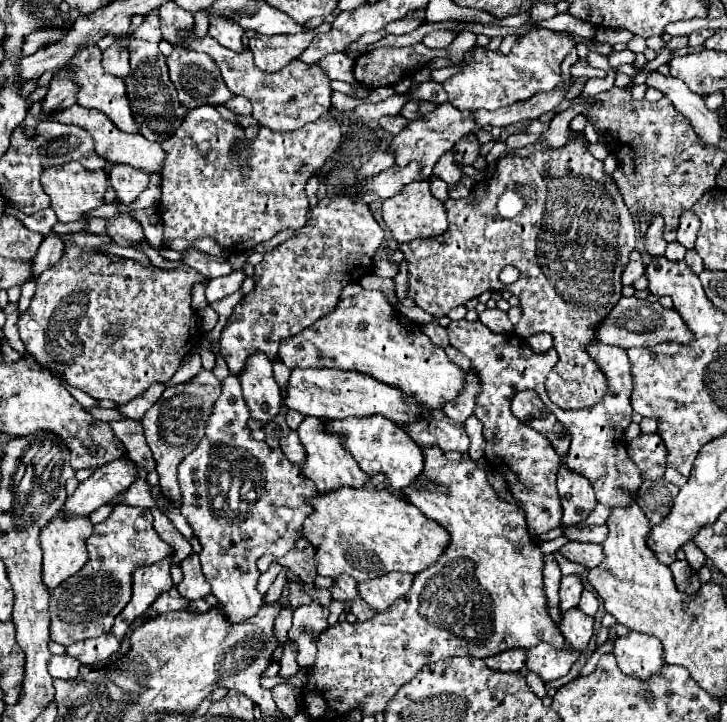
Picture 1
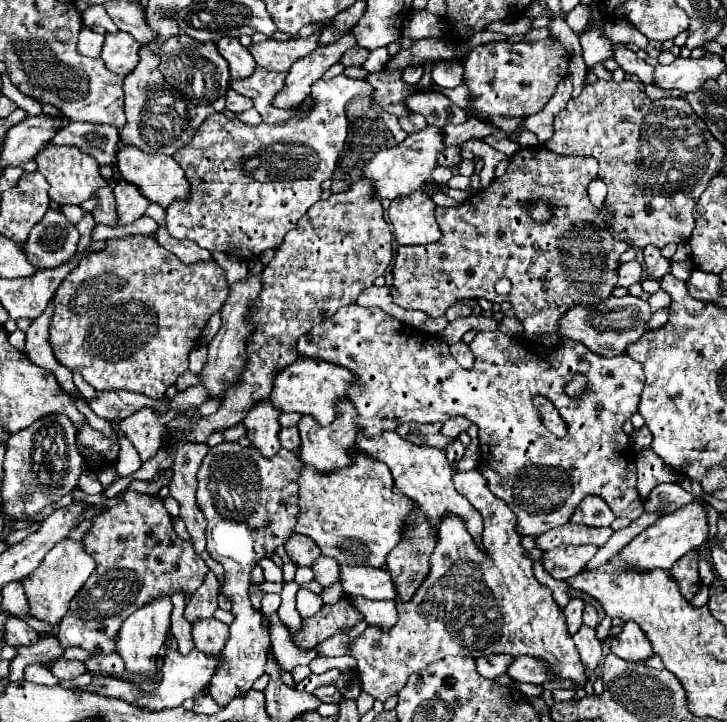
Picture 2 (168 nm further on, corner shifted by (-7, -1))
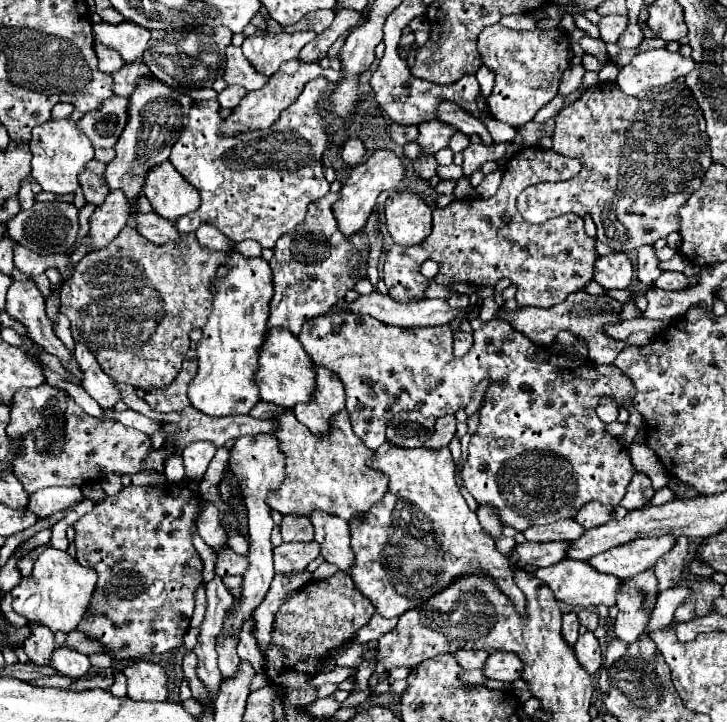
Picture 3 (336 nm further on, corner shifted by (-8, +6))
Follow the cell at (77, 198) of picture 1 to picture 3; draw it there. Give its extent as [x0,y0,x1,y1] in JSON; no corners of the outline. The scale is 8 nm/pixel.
[29,119,93,195]

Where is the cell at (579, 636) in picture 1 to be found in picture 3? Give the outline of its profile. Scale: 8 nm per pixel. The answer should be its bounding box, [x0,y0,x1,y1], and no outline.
[575,633,603,673]

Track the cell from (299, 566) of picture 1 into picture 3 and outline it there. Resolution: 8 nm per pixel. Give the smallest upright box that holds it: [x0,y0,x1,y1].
[281,515,313,541]

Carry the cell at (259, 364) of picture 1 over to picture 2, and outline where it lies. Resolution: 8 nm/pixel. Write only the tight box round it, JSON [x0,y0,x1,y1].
[244,398,282,458]

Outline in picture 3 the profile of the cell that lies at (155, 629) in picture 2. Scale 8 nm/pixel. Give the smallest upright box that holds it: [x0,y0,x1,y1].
[125,661,167,701]

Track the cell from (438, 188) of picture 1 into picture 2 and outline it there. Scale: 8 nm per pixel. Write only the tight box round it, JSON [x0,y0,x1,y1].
[430,184,460,207]

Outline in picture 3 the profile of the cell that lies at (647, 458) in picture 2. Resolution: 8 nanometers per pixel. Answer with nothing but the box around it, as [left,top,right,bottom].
[619,473,655,511]

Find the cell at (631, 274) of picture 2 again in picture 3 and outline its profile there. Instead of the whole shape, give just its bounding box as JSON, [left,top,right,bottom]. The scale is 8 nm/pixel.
[593,253,633,289]

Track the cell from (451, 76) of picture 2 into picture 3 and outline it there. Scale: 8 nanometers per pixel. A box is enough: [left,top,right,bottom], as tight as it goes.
[475,65,495,105]

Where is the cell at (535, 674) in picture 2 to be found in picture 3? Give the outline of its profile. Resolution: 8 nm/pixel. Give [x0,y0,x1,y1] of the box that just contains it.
[483,653,523,683]

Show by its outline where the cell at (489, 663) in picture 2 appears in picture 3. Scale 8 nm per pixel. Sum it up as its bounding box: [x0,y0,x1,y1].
[455,649,489,669]

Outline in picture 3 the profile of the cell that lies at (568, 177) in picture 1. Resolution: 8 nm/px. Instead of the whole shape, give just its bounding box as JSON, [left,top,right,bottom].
[383,147,599,307]

